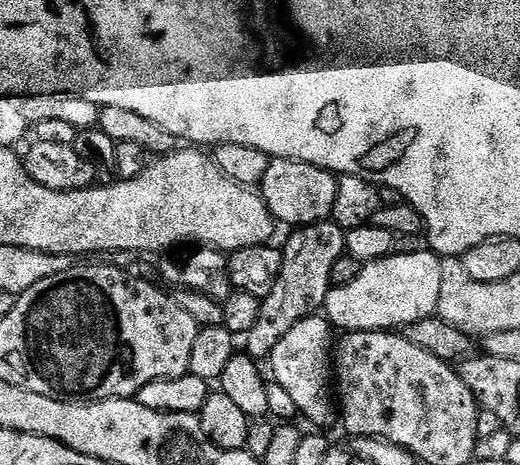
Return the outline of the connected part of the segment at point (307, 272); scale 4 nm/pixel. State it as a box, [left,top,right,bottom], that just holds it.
[245,220,346,360]

